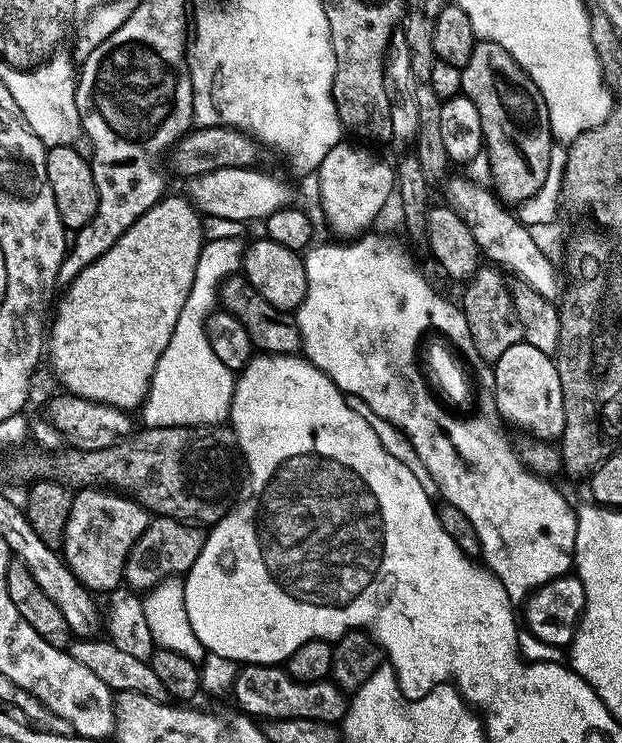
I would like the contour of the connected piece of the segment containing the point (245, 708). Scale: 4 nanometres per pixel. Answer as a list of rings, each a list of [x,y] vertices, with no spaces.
[[[244,664],[237,671],[230,692],[232,696],[236,695],[236,704],[240,707],[237,709],[241,713],[264,722],[306,718],[339,725],[348,713],[350,703],[349,697],[331,679],[298,681],[283,667],[267,664]]]

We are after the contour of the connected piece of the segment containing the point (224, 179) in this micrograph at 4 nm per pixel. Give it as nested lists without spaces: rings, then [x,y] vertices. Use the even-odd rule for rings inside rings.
[[[231,168],[230,170],[214,170],[210,174],[202,174],[191,181],[187,195],[190,197],[205,217],[216,216],[228,221],[244,222],[244,220],[257,220],[263,222],[268,216],[289,207],[293,203],[292,192],[280,180],[260,172],[256,168]]]

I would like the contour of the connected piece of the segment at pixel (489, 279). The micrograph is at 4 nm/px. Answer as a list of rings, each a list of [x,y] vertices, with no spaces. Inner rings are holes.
[[[481,266],[472,273],[466,284],[468,289],[464,292],[462,311],[468,319],[470,334],[481,361],[494,362],[502,354],[506,354],[510,346],[521,343],[524,338],[522,322],[512,301],[512,290],[509,281],[504,281],[503,275],[505,273],[499,267]]]

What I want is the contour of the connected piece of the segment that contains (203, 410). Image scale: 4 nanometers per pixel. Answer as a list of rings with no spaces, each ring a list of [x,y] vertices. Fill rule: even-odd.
[[[236,238],[209,240],[200,251],[186,306],[182,306],[182,314],[174,326],[174,334],[152,375],[152,388],[160,388],[160,404],[164,407],[163,427],[220,426],[229,419],[234,374],[226,366],[222,366],[222,362],[218,362],[218,354],[210,350],[208,320],[217,311],[218,297],[224,281],[241,265],[245,245],[239,242]]]

